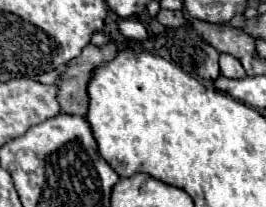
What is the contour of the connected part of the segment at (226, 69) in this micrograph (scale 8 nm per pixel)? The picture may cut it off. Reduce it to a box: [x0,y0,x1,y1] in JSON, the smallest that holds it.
[219,54,245,78]

